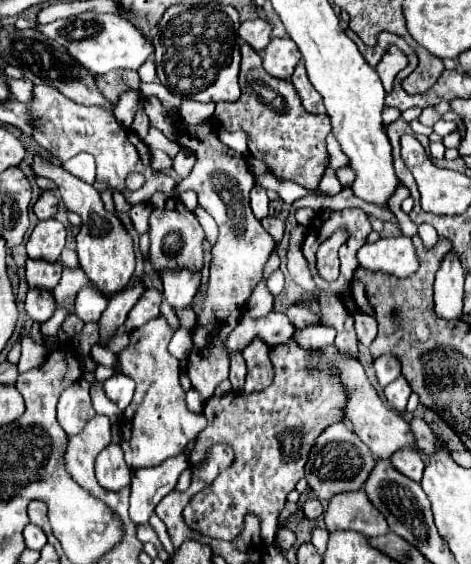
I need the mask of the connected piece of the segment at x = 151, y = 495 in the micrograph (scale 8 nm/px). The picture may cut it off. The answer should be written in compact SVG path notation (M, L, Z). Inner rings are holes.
M181 452L177 458L169 458L169 462L163 462L161 466L135 470L131 478L129 518L135 524L147 524L155 506L173 490L185 468L189 468L189 452Z

